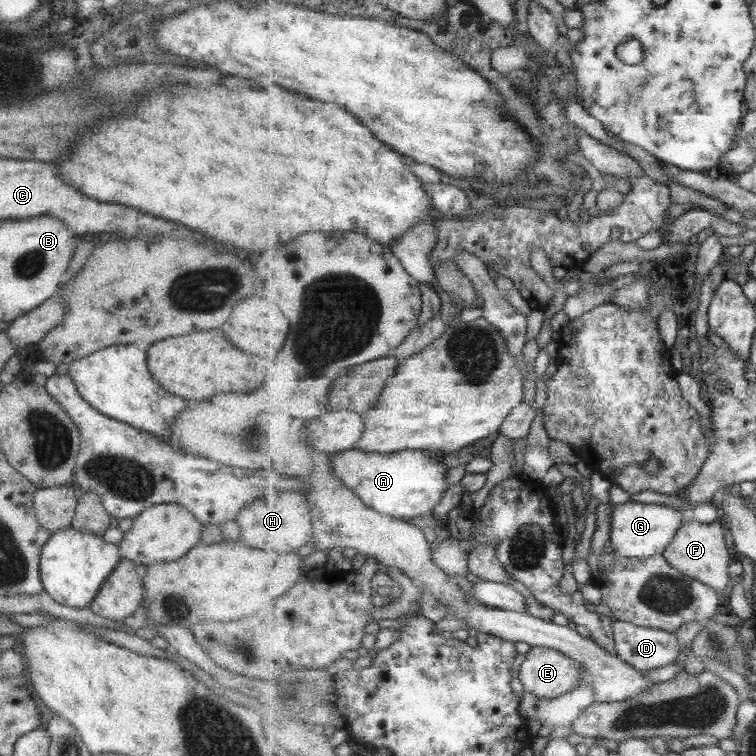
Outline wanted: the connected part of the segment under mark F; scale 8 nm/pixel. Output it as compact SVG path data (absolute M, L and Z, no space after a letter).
M686 520L679 530L678 537L664 554L672 566L720 592L724 592L730 586L730 580L732 580L730 562L733 561L733 555L734 553L728 548L725 526L720 524L720 520L712 524L702 524L698 520Z

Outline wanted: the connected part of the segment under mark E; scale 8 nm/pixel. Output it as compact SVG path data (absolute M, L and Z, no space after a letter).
M536 646L520 665L519 678L526 691L540 698L560 698L580 684L581 664L560 650Z

